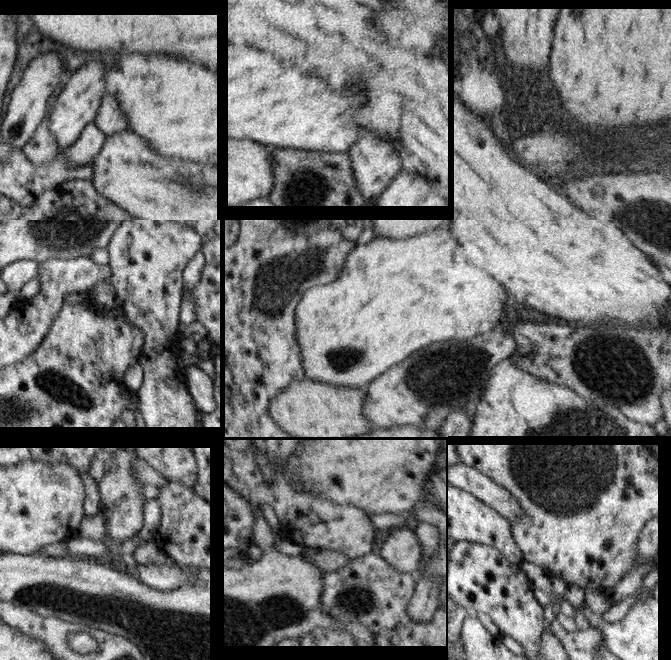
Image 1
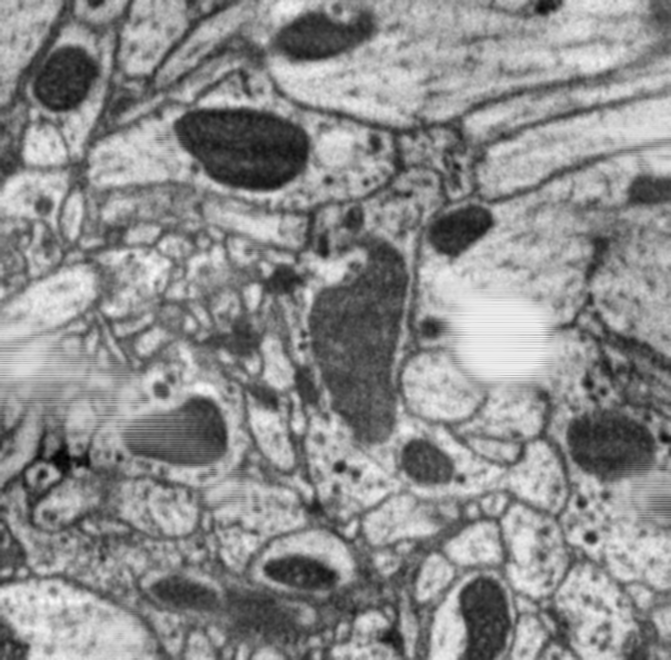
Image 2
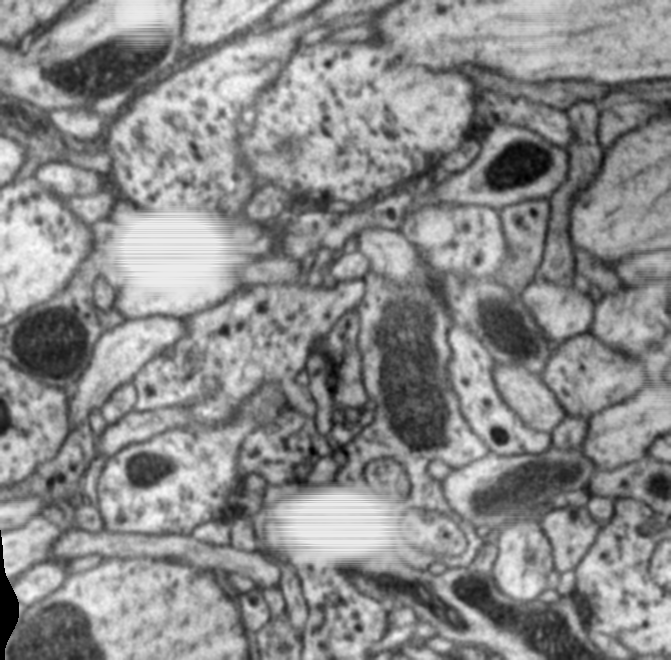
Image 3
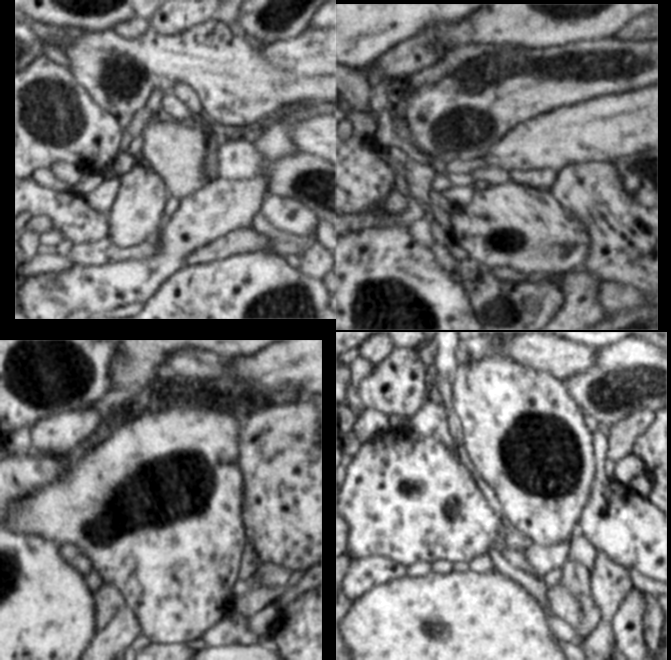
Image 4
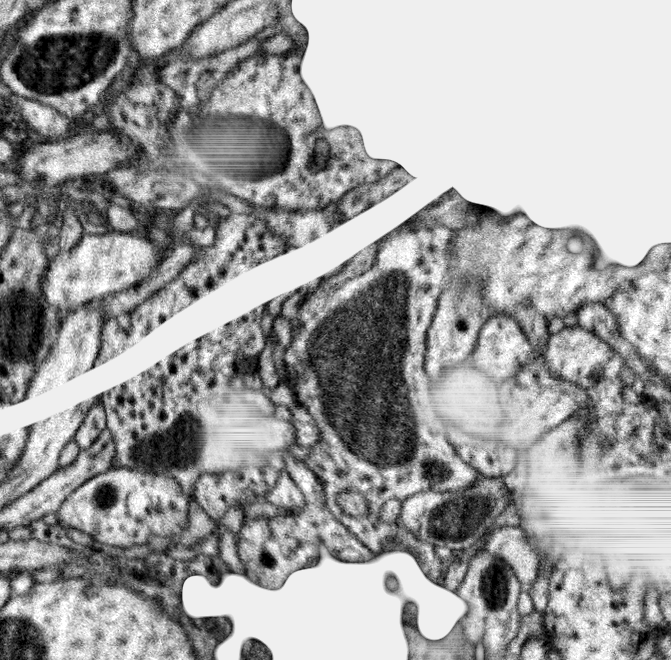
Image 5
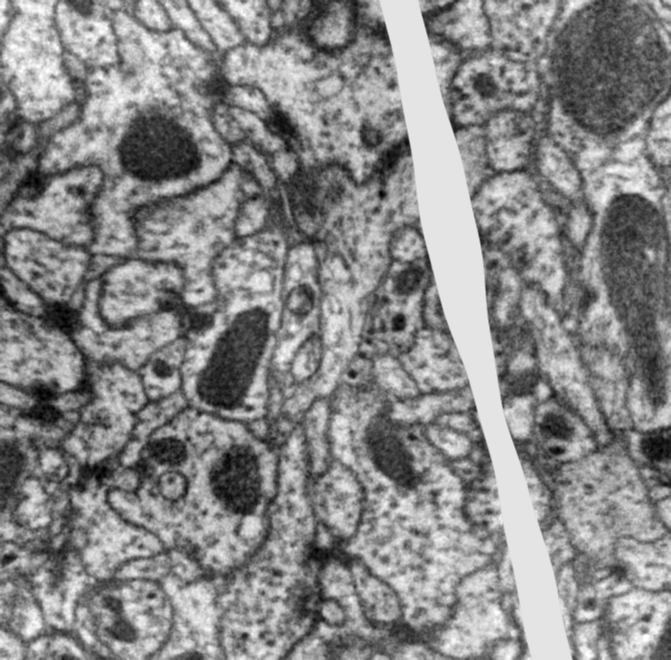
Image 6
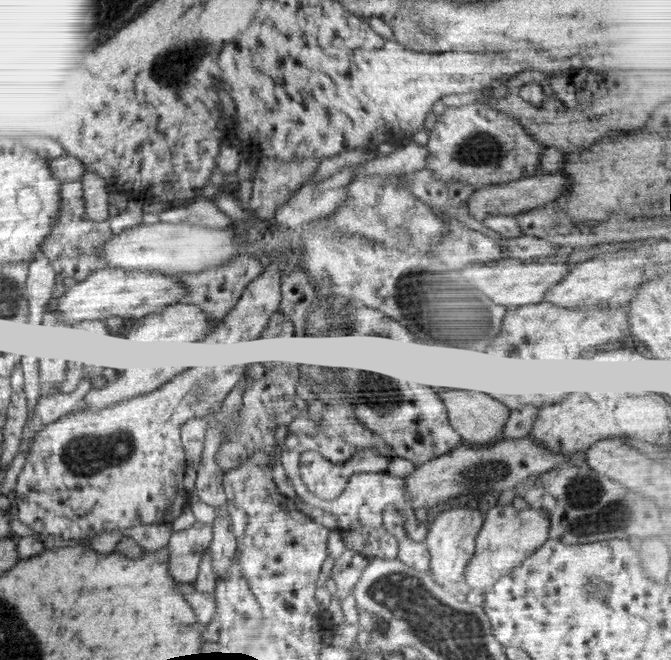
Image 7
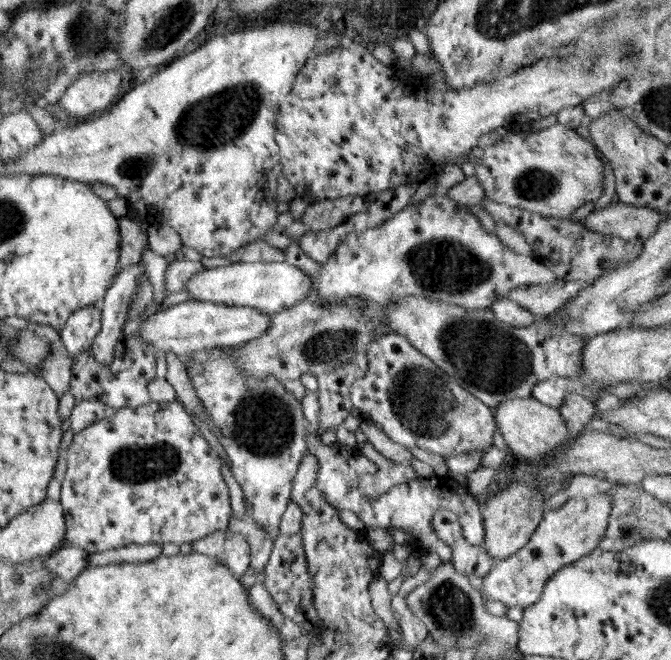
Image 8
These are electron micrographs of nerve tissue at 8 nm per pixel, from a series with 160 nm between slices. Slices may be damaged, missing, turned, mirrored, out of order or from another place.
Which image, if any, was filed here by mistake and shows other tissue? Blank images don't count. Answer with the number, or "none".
6

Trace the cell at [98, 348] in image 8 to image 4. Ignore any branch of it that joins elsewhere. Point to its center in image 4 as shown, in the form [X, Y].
[110, 645]

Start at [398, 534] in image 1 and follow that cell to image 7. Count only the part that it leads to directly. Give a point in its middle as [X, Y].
[507, 536]

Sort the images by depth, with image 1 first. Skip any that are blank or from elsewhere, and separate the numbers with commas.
1, 2, 5, 3, 7, 8, 4

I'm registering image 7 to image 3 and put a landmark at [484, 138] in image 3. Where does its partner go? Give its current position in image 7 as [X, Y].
[426, 127]

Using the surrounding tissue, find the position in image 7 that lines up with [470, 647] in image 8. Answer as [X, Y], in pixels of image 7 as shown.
[427, 635]

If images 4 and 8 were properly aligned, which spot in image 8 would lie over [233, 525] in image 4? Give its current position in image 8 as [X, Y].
[283, 144]

